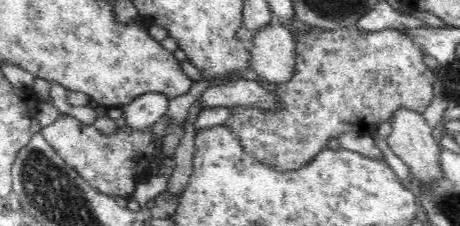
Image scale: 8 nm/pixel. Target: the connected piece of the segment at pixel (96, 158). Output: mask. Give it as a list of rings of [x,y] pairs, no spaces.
[[[62,115],[41,132],[46,143],[60,155],[63,162],[74,168],[93,188],[112,198],[133,198],[136,186],[149,178],[149,166],[158,150],[154,147],[151,128],[134,130],[126,125],[123,129],[116,128],[112,136],[106,136],[93,124],[81,123],[71,115]]]

